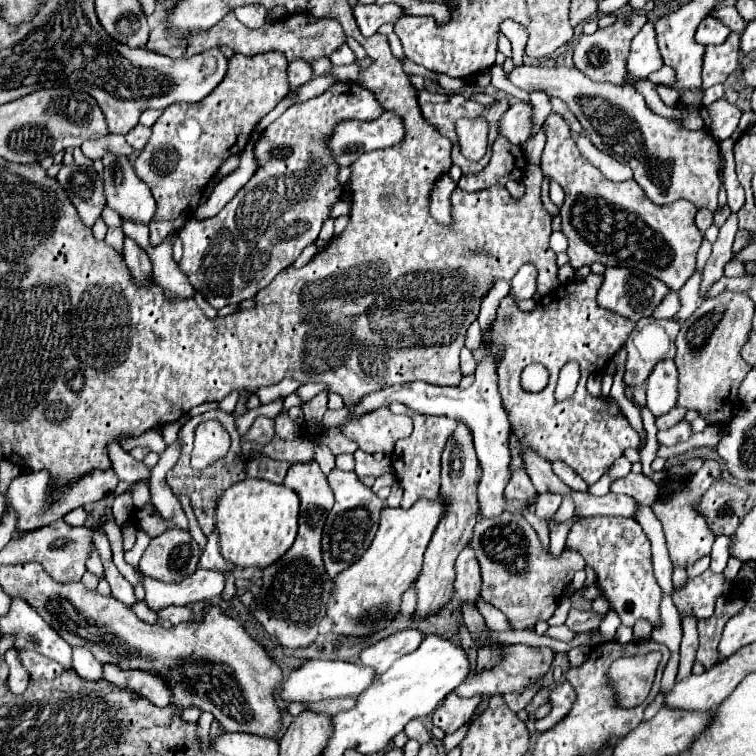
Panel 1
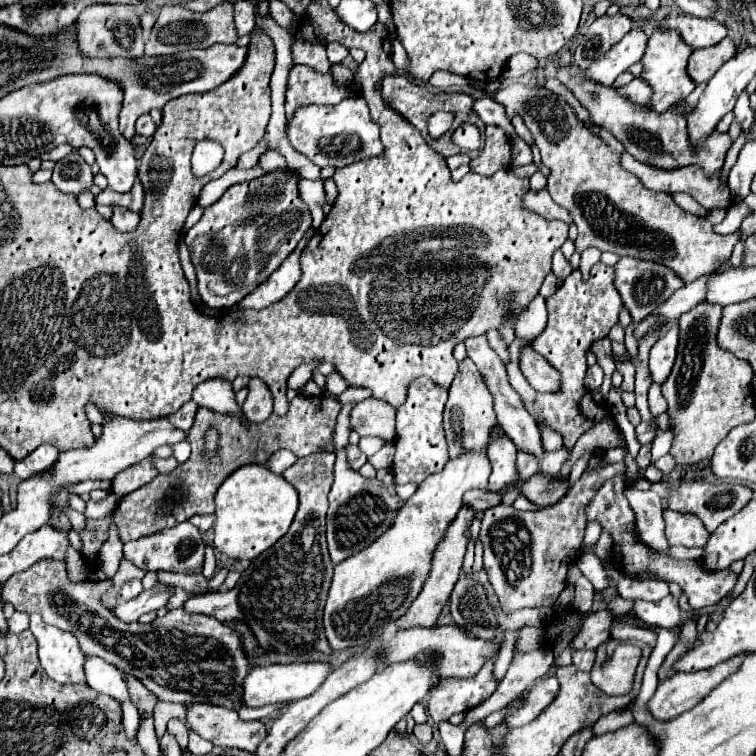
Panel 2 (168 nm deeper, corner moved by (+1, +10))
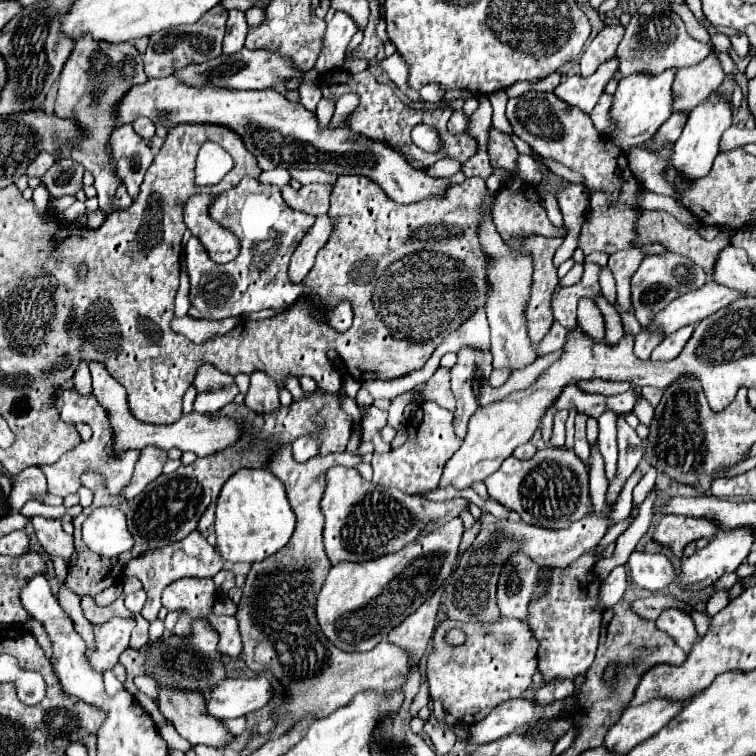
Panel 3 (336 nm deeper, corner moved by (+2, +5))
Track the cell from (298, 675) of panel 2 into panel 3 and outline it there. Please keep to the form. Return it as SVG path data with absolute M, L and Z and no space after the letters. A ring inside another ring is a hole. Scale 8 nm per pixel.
M259 675L255 679L223 679L205 693L207 715L225 721L249 715L273 699L269 681Z

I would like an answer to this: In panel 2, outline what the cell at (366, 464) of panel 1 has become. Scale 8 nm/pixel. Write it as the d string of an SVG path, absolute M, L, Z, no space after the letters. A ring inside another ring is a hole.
M360 438L358 446L366 456L372 456L382 446L382 438Z

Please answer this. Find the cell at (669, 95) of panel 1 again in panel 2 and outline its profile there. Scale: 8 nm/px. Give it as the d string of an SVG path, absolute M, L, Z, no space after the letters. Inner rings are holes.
M634 78L630 84L622 86L620 92L624 96L628 96L632 102L638 102L638 104L646 104L646 100L650 100L652 96L652 90L648 90L648 82L642 80L642 78Z

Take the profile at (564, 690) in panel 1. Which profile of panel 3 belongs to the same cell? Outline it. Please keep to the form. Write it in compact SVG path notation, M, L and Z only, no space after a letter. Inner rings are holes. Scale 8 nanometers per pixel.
M513 699L509 703L501 703L493 715L483 719L481 723L471 725L469 743L485 745L507 737L513 731L519 731L523 725L535 719L535 703L529 699Z

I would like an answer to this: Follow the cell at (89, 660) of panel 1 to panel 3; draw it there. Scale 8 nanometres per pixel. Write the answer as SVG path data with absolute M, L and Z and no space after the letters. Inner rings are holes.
M107 671L107 673L103 675L103 681L105 681L105 691L107 691L109 695L115 695L115 693L119 693L119 691L123 689L121 681L115 677L113 671Z

